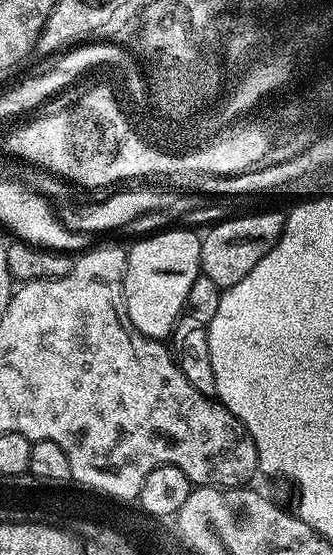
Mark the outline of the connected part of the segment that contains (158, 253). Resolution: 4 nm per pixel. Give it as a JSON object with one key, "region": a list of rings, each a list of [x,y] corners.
{"region":[[[162,229],[142,237],[125,256],[125,307],[131,324],[148,338],[165,340],[172,335],[185,308],[187,292],[199,276],[202,235],[196,229]]]}

